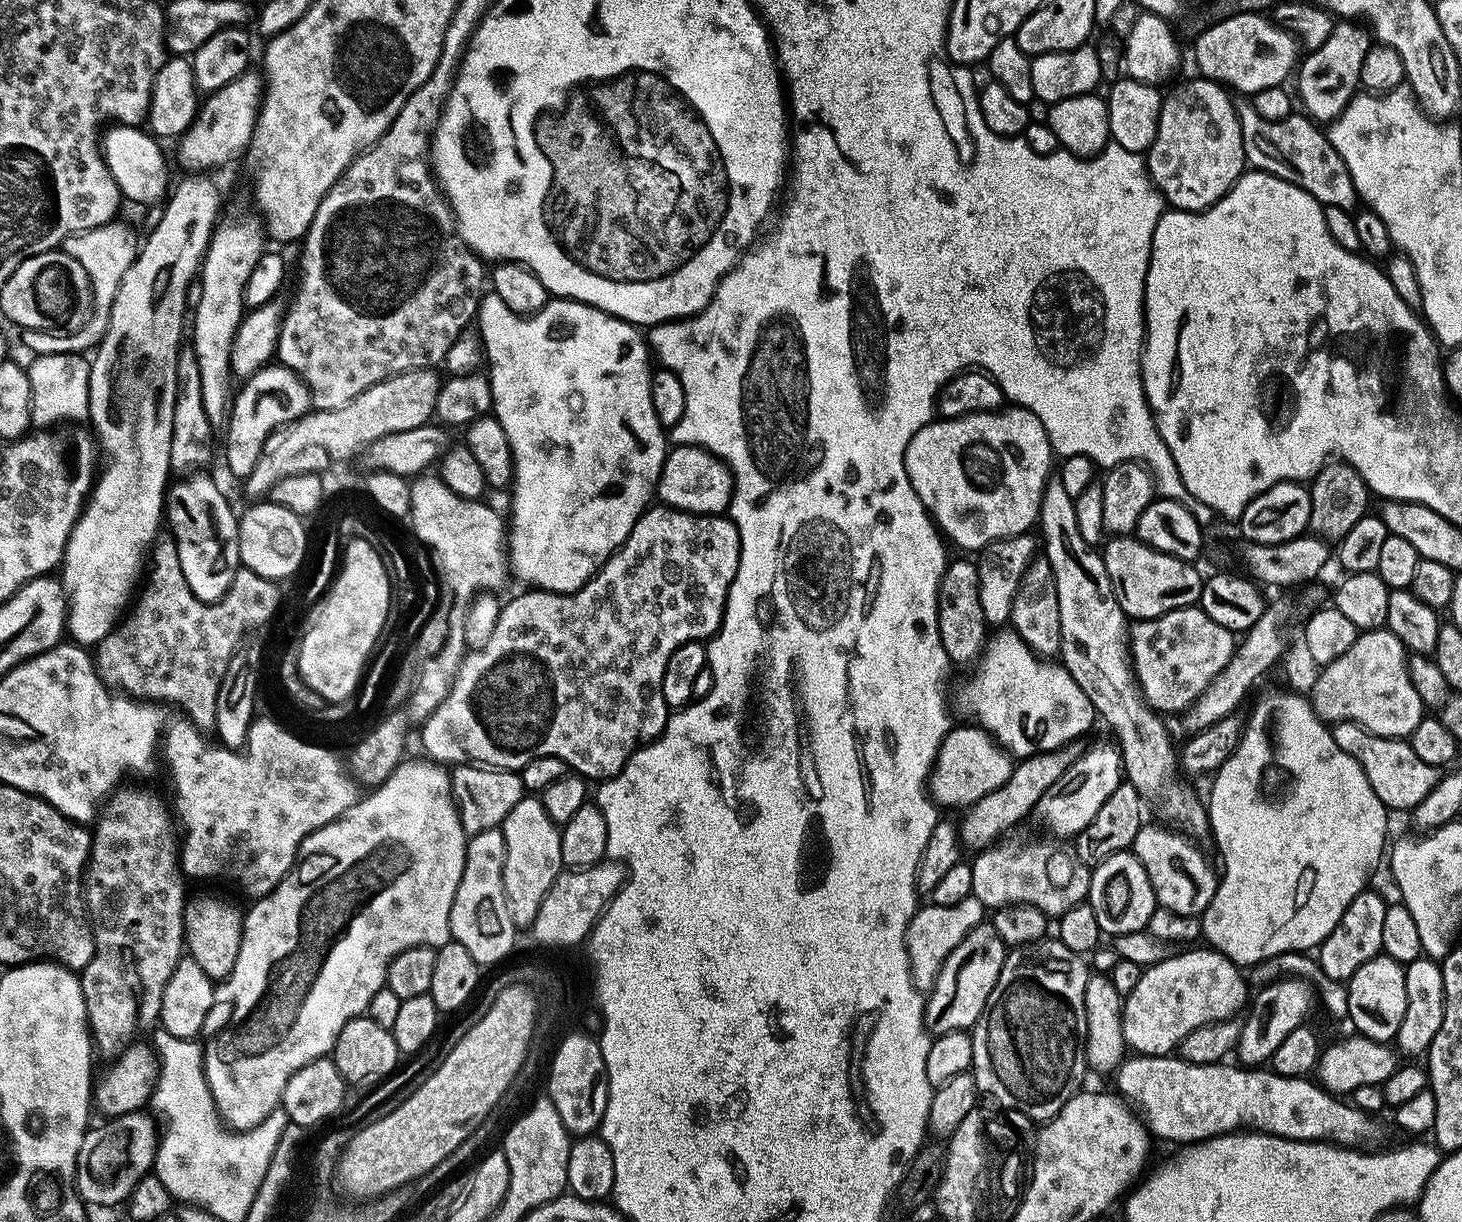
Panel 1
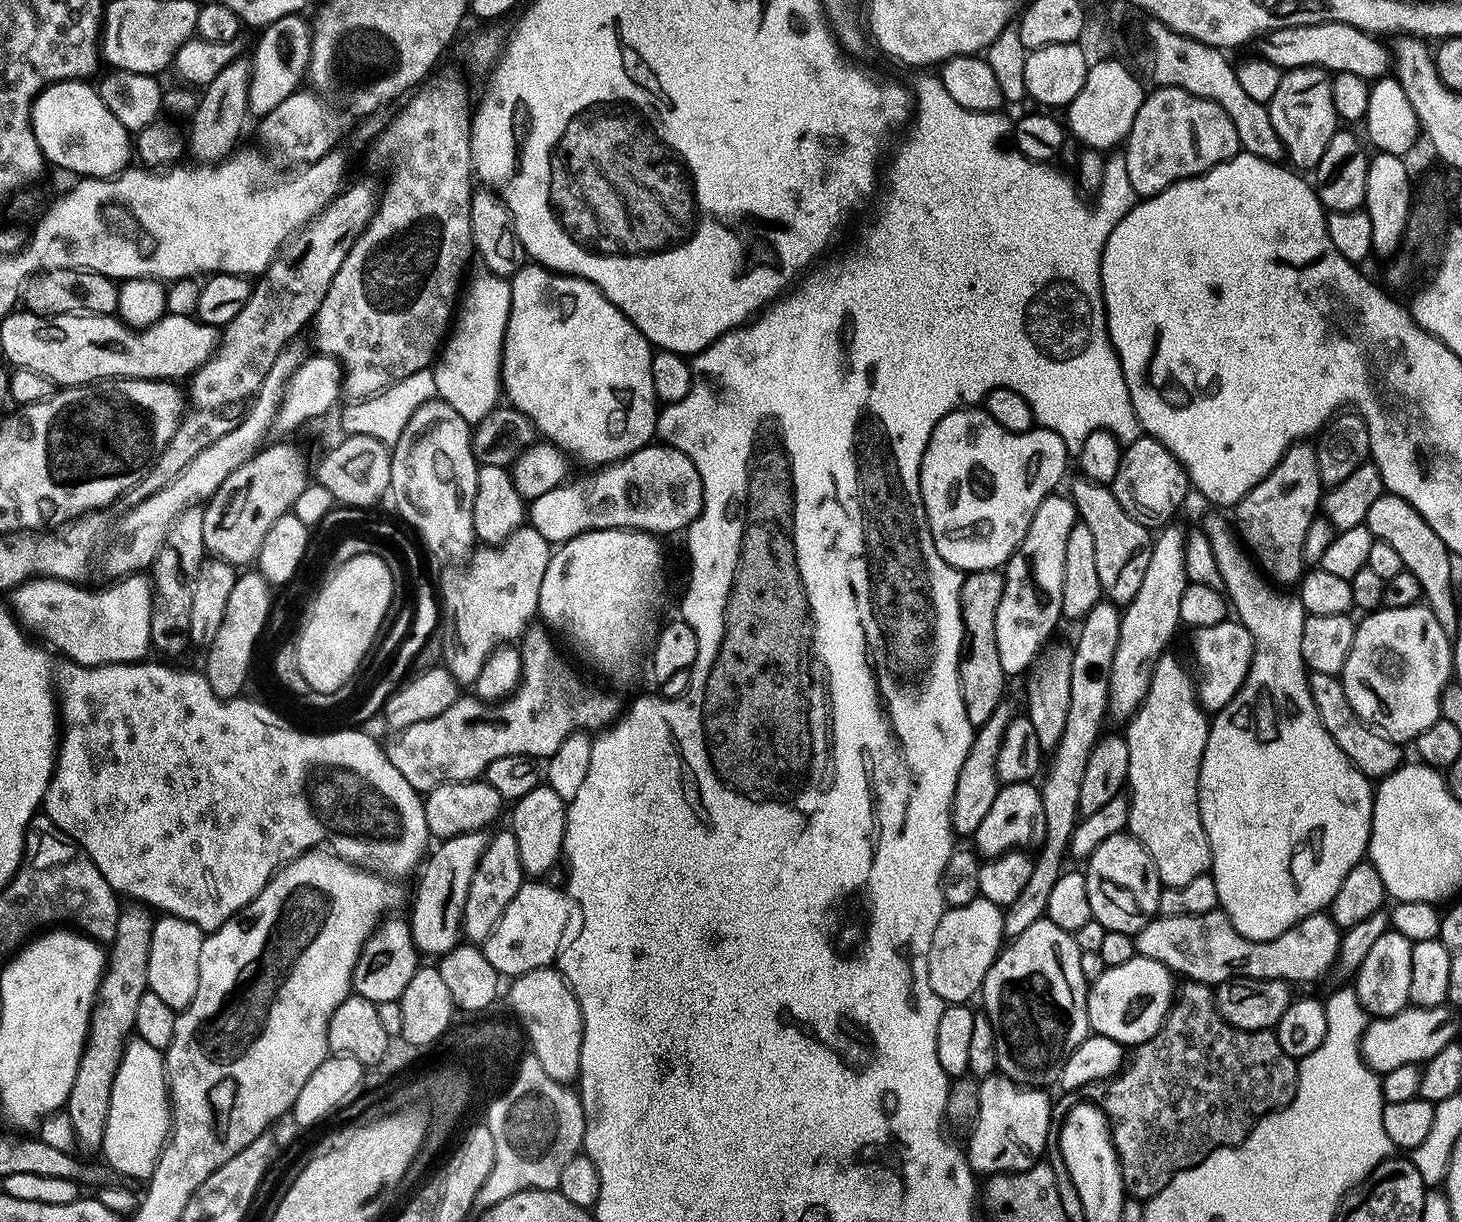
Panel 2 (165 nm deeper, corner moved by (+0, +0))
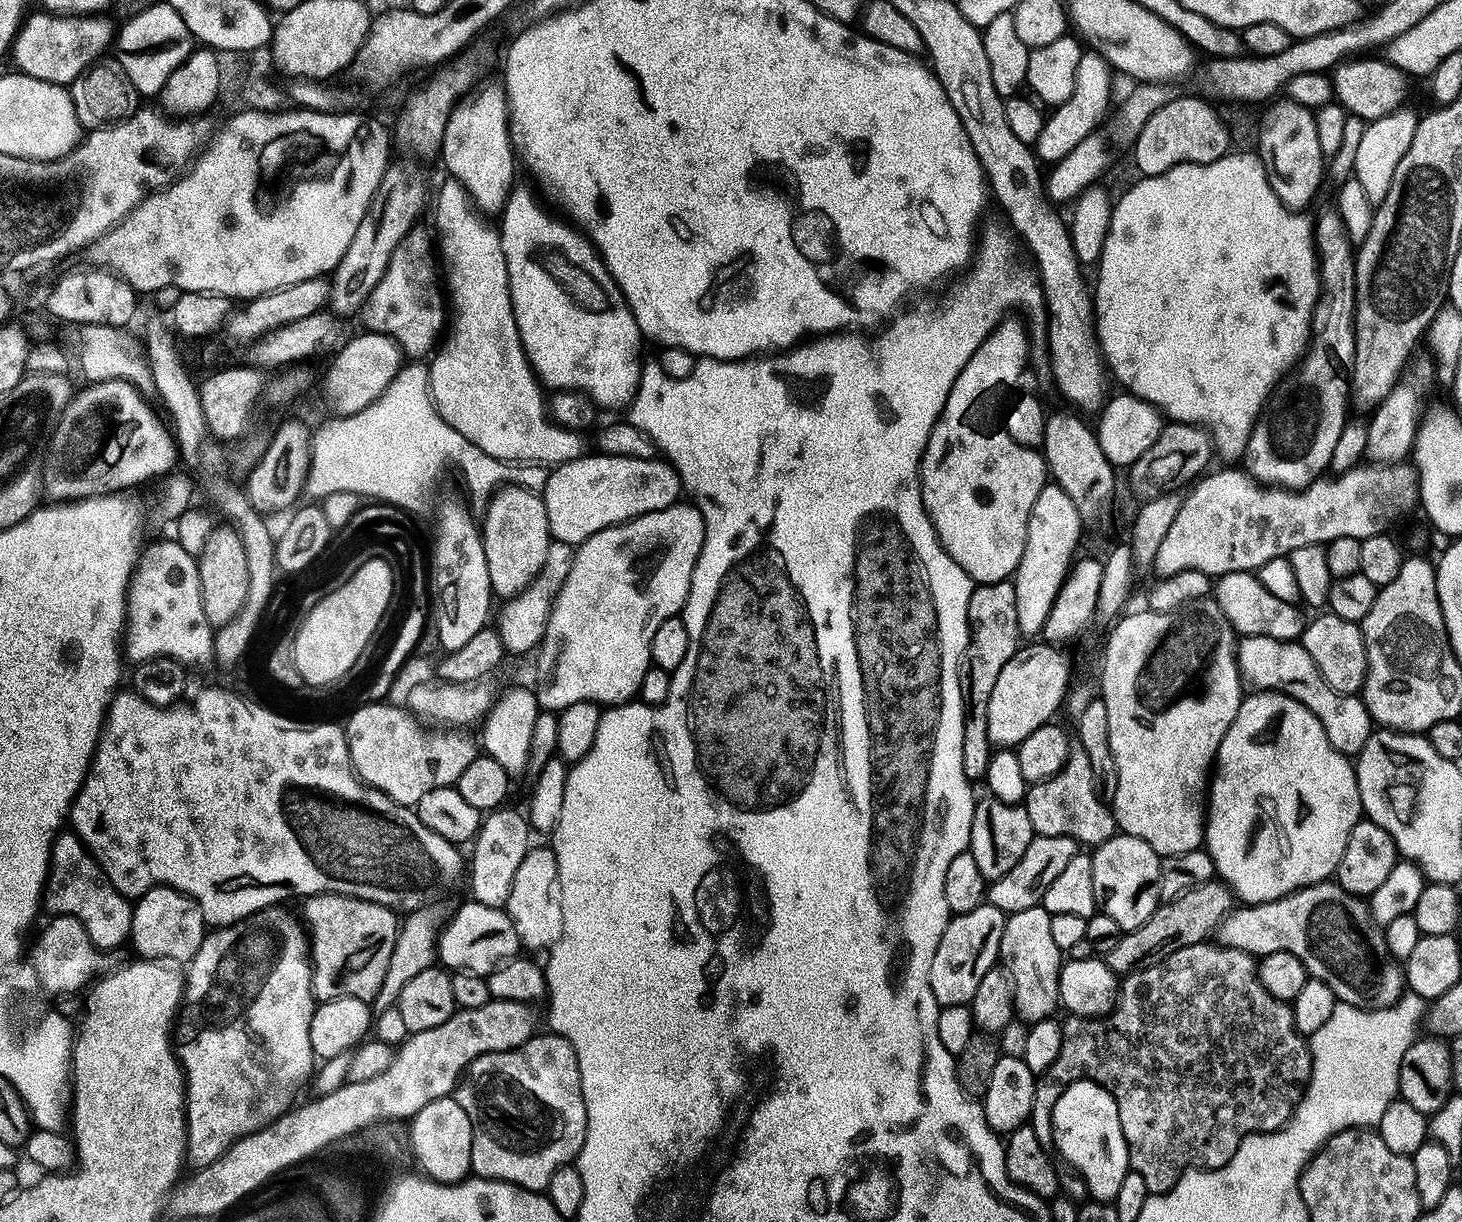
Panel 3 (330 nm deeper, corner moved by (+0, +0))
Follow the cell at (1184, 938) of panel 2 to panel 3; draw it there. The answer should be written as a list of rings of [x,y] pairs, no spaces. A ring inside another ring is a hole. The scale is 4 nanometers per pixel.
[[[1335,882],[1312,884],[1309,888],[1299,888],[1288,896],[1270,902],[1233,907],[1228,917],[1220,923],[1218,940],[1227,948],[1242,950],[1257,958],[1279,952],[1294,954],[1311,979],[1325,983],[1339,1003],[1355,1008],[1388,1008],[1406,991],[1405,969],[1389,950],[1384,928],[1373,918],[1369,901],[1342,890],[1342,886]]]

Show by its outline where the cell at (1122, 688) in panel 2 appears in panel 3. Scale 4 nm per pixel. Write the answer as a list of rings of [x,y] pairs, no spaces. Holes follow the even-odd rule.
[[[1364,462],[1348,472],[1333,475],[1333,480],[1321,478],[1310,487],[1299,490],[1261,486],[1254,477],[1236,466],[1224,466],[1221,472],[1211,472],[1201,475],[1191,485],[1192,493],[1181,499],[1178,518],[1174,518],[1166,538],[1162,538],[1162,546],[1158,546],[1154,565],[1157,577],[1173,576],[1182,570],[1198,570],[1213,578],[1231,572],[1255,573],[1271,559],[1287,557],[1298,546],[1326,546],[1331,540],[1343,536],[1361,541],[1376,532],[1388,532],[1403,516],[1410,515],[1415,508],[1417,511],[1420,499],[1420,481],[1415,467],[1408,462]]]

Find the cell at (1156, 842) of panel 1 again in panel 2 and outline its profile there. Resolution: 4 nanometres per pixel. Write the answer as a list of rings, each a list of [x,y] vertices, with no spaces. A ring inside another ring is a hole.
[[[1169,654],[1161,655],[1156,661],[1152,669],[1152,681],[1148,687],[1148,693],[1136,713],[1127,721],[1126,739],[1128,749],[1130,750],[1130,766],[1128,767],[1128,783],[1127,791],[1130,793],[1128,801],[1128,826],[1127,831],[1130,835],[1143,846],[1150,854],[1150,858],[1154,862],[1154,866],[1160,875],[1160,882],[1166,888],[1181,888],[1186,886],[1186,882],[1191,882],[1192,879],[1205,875],[1209,871],[1212,862],[1212,851],[1208,845],[1206,838],[1206,830],[1202,826],[1202,818],[1200,817],[1200,799],[1198,798],[1198,782],[1200,781],[1200,763],[1202,762],[1202,754],[1204,747],[1208,741],[1208,726],[1210,723],[1209,717],[1206,715],[1203,708],[1200,707],[1197,689],[1194,687],[1194,680],[1188,677],[1188,672]]]

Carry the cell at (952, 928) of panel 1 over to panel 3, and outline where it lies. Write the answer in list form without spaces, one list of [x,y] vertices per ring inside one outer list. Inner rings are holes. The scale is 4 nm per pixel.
[[[987,902],[978,905],[977,908],[966,914],[952,916],[949,919],[946,930],[938,942],[938,950],[934,950],[934,962],[930,962],[930,990],[934,990],[937,1004],[941,1006],[949,1004],[971,1005],[975,991],[981,985],[982,978],[985,978],[988,971],[995,969],[1000,960],[1000,943],[1002,942],[1005,919],[1005,912]]]

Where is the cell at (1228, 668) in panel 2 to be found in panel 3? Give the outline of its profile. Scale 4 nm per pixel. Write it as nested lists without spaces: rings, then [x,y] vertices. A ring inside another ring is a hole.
[[[1245,636],[1237,643],[1236,661],[1240,671],[1240,682],[1252,692],[1281,692],[1309,708],[1322,722],[1330,742],[1343,756],[1355,758],[1372,736],[1374,721],[1368,707],[1359,695],[1347,696],[1336,692],[1318,674],[1314,658],[1298,642],[1266,638],[1265,636]]]

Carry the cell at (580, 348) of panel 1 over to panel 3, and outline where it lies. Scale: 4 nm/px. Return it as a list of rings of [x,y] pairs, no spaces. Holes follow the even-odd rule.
[[[513,187],[509,194],[502,213],[504,221],[498,224],[498,231],[502,254],[506,254],[508,263],[512,309],[526,358],[545,389],[582,392],[601,409],[623,409],[631,404],[642,371],[642,337],[632,309],[624,301],[624,295],[593,248],[592,241],[571,223],[555,220],[536,201],[535,191],[520,187]]]

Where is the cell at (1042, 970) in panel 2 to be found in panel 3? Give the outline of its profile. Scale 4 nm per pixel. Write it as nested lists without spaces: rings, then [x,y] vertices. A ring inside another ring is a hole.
[[[1042,906],[1011,913],[1004,922],[1000,960],[1012,983],[1015,1015],[1027,1022],[1049,1019],[1060,1004],[1062,944],[1060,948],[1052,923],[1052,913]]]

